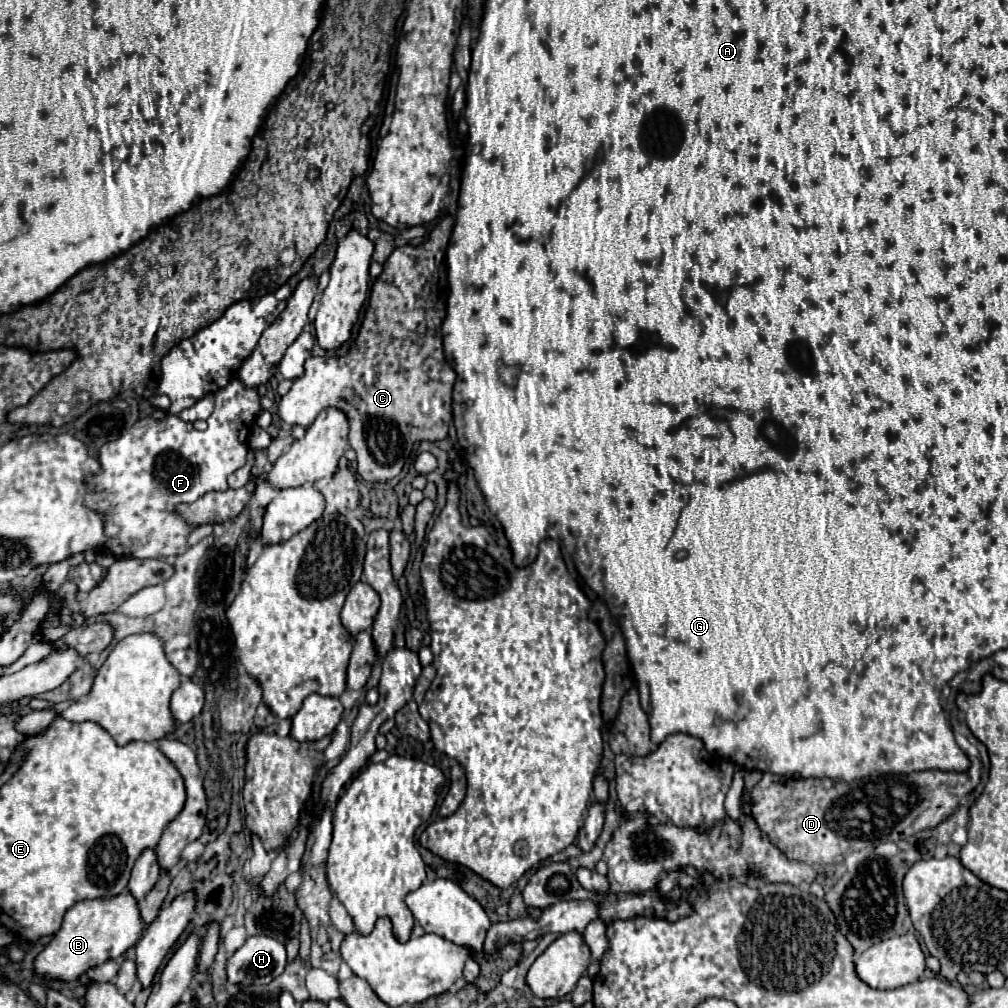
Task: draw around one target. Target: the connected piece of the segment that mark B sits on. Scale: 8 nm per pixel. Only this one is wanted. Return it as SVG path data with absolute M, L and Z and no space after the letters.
M128 890L110 898L82 900L66 912L62 928L54 934L52 942L36 956L36 972L38 976L76 980L94 964L102 964L106 960L122 956L140 940L142 930L144 922L138 910L138 900Z

